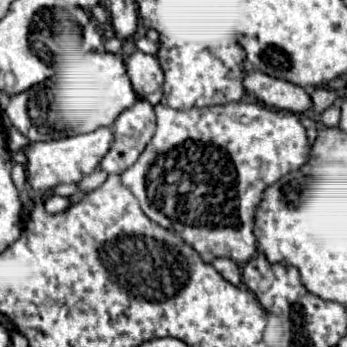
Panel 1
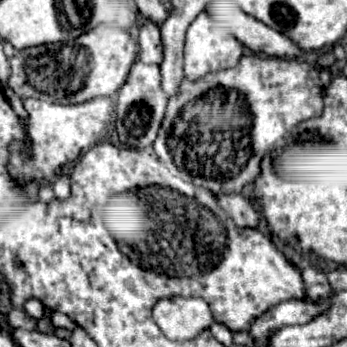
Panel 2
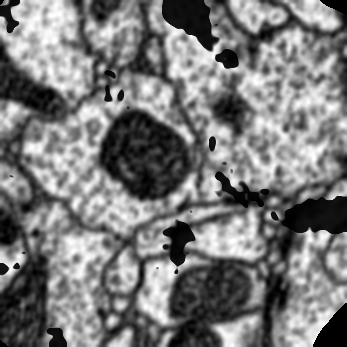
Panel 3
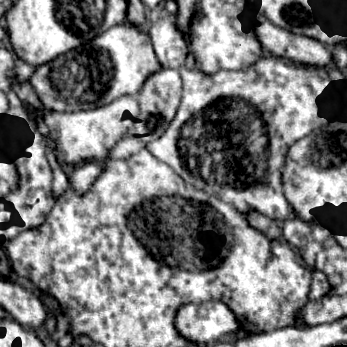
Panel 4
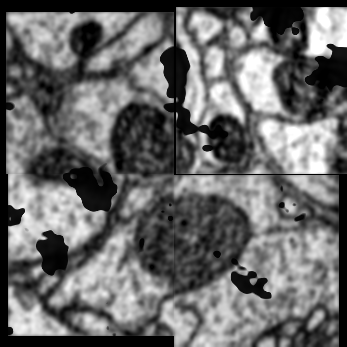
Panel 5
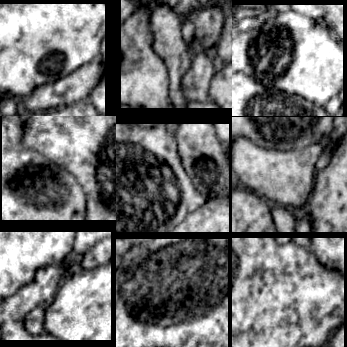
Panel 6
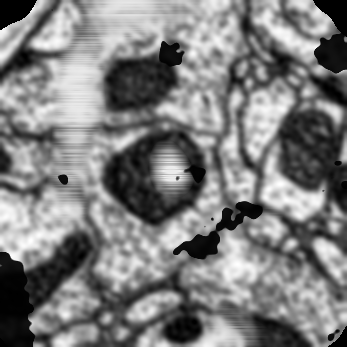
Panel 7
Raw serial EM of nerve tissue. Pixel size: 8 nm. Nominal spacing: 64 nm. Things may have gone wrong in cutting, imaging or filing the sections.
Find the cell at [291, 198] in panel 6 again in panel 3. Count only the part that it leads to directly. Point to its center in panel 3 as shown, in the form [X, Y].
[235, 236]

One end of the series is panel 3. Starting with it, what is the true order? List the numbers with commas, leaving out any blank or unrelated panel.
3, 7, 1, 4, 6, 2, 5

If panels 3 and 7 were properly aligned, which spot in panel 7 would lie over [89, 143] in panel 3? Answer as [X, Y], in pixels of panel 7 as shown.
[129, 223]

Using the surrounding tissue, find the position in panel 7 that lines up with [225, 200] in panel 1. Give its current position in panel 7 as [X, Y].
[124, 188]

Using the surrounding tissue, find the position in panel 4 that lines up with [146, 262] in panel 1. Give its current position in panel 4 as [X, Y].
[183, 228]

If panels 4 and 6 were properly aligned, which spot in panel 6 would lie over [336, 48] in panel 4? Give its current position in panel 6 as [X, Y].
[11, 97]

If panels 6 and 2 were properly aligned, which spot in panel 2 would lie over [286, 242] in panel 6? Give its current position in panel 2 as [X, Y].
[57, 190]

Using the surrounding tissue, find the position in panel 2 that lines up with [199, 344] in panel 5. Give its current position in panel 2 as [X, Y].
[152, 333]

